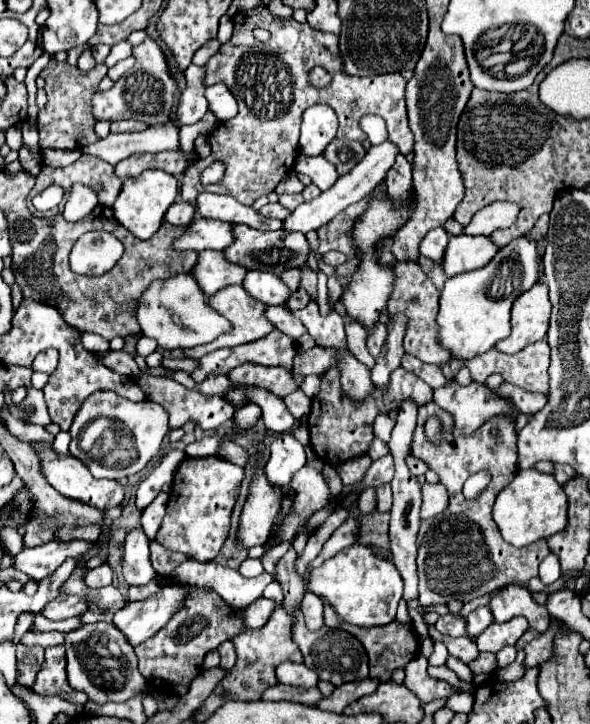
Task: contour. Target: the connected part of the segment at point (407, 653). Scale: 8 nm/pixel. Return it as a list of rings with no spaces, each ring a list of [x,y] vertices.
[[[324,601],[326,605],[326,623],[330,627],[340,627],[340,629],[346,629],[348,633],[356,635],[366,653],[368,653],[368,659],[370,659],[370,677],[378,679],[378,681],[390,681],[390,675],[394,669],[404,669],[418,653],[418,641],[416,641],[416,633],[414,633],[414,627],[412,625],[400,625],[400,623],[390,623],[390,625],[382,625],[382,627],[356,627],[356,625],[348,625],[344,623],[342,619],[338,619],[338,615],[334,613],[332,605],[328,601]]]

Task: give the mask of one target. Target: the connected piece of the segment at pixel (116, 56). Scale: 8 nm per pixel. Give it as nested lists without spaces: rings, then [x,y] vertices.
[[[121,40],[111,48],[108,57],[105,59],[104,64],[110,68],[118,61],[128,58],[132,55],[132,45],[127,40]]]

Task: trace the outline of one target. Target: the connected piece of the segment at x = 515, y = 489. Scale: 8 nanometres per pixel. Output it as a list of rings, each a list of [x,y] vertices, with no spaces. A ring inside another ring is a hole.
[[[524,469],[516,473],[516,479],[496,497],[494,503],[494,521],[500,527],[500,533],[506,543],[514,547],[530,545],[538,539],[546,539],[554,533],[560,533],[566,527],[566,493],[564,489],[554,481],[552,475],[544,475],[536,469]],[[534,477],[534,485],[526,489],[522,487],[524,479]]]

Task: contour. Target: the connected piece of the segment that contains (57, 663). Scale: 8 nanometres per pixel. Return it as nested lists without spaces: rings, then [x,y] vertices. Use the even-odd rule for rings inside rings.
[[[62,647],[46,649],[46,661],[38,671],[32,691],[38,695],[62,695],[78,705],[84,705],[88,701],[86,693],[70,689],[66,681],[66,651]]]

